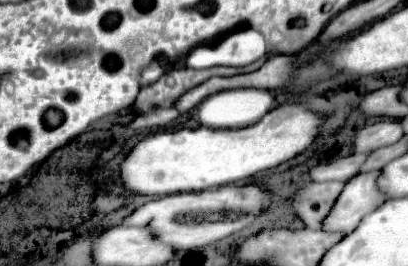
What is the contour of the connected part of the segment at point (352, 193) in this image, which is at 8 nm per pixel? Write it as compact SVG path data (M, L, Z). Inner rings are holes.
M367 171L353 177L343 193L337 199L337 207L325 217L325 231L333 227L333 231L351 233L365 215L375 211L381 203L387 201L387 195L377 187L377 177L381 171Z

